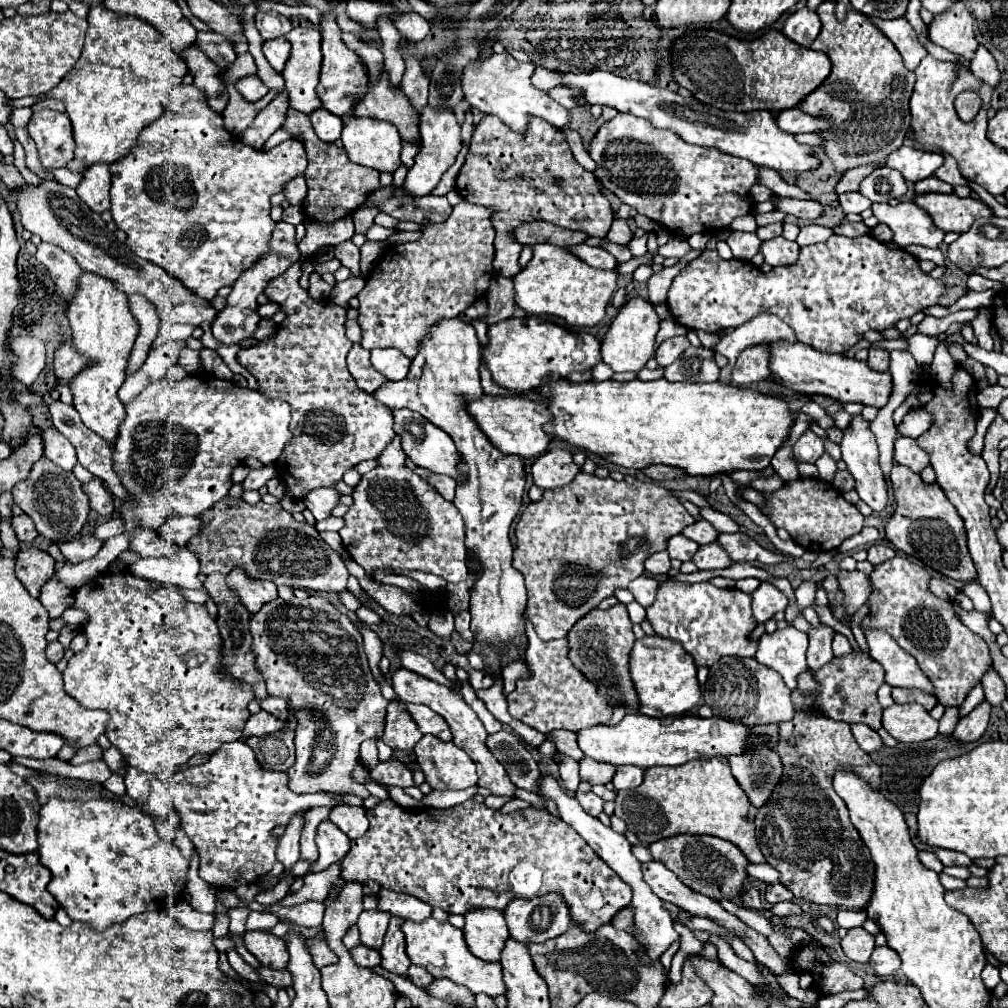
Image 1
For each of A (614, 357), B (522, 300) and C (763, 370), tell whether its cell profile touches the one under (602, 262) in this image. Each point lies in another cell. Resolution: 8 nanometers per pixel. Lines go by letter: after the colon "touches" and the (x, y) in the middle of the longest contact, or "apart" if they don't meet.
A: apart
B: touches (587, 262)
C: apart

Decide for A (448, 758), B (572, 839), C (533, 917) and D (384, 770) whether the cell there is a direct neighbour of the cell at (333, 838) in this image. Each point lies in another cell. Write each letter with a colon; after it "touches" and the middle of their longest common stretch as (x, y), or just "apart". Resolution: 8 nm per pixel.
A: apart
B: touches (347, 851)
C: apart
D: apart

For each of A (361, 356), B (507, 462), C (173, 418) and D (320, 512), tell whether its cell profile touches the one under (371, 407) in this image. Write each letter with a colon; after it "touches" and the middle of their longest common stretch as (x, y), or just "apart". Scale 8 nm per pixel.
A: touches (353, 376)
B: touches (380, 403)
C: touches (289, 421)
D: touches (316, 488)

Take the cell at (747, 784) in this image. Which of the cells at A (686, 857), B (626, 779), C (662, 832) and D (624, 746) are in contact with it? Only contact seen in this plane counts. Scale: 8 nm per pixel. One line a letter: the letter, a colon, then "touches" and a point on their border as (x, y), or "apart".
A: apart
B: apart
C: touches (739, 785)
D: touches (734, 754)

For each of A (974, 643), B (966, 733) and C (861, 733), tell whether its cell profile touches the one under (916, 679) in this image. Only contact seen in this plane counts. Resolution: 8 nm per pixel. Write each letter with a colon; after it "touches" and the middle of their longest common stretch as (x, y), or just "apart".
A: touches (906, 652)
B: apart
C: apart

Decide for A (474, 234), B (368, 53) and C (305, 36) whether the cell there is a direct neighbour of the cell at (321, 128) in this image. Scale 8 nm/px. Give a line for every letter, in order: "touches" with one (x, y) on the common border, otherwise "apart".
A: apart
B: apart
C: touches (314, 110)

